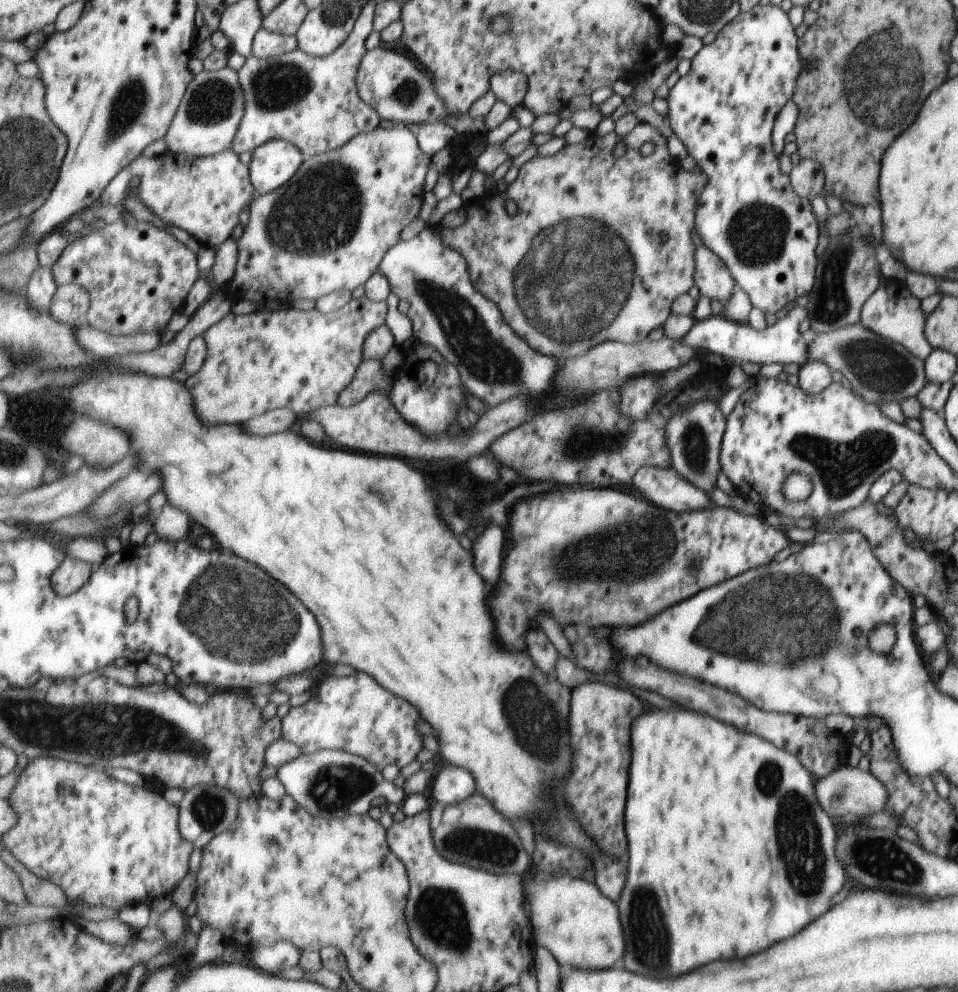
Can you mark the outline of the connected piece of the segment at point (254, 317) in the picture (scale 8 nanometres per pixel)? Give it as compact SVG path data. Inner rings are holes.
M361 297L359 300L353 299L347 306L344 306L341 310L332 313L324 313L319 309L313 309L310 312L304 310L293 309L289 305L285 308L280 308L278 311L255 311L248 315L236 315L231 313L223 322L216 324L206 335L209 358L208 363L203 369L202 374L198 374L198 380L188 380L188 390L194 394L194 406L196 406L196 412L198 416L210 424L210 426L224 426L224 424L240 424L240 422L246 422L254 416L262 416L266 412L276 411L279 409L289 409L294 413L302 416L307 416L308 413L312 413L314 410L321 407L333 406L339 403L341 395L344 390L347 390L356 379L359 374L359 369L364 362L364 346L367 338L381 325L385 325L385 321L388 313L388 301L385 302L371 302L370 299Z

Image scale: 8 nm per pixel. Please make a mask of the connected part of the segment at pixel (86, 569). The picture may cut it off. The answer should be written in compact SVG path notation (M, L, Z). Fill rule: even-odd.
M72 556L65 559L56 570L53 577L55 592L63 597L70 597L84 589L92 579L90 563L74 559Z

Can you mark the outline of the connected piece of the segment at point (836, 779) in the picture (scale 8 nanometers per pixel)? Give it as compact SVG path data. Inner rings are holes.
M839 766L830 775L820 778L816 786L815 794L819 800L820 807L831 818L842 820L848 815L854 817L870 817L881 812L889 800L888 790L870 772L864 772L860 768Z

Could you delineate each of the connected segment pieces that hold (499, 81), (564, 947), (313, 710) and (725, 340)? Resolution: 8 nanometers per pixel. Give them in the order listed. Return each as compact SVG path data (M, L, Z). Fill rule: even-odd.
M507 69L494 73L490 78L490 90L496 95L497 101L503 101L508 104L511 108L523 105L526 100L528 90L530 89L530 80L522 72Z
M562 874L550 882L528 880L528 900L532 906L532 924L538 944L544 944L562 969L610 968L622 962L626 940L618 906L600 894L594 882Z
M358 672L348 678L326 680L322 684L322 688L319 686L306 704L293 708L287 718L283 720L283 738L297 743L305 754L315 754L325 749L341 749L353 754L360 754L362 758L372 762L372 765L380 771L392 764L402 769L416 758L416 754L422 748L422 738L416 732L418 718L420 716L418 716L416 708L412 708L406 700L384 690L378 682L372 680L372 676Z
M794 306L787 314L777 320L775 324L768 325L764 330L755 330L747 323L730 321L722 314L714 314L706 320L696 321L694 327L681 341L692 347L706 348L709 353L721 355L732 362L752 362L754 364L797 364L799 367L807 363L809 352L809 338L807 334L800 334L799 319L808 314L808 310Z

